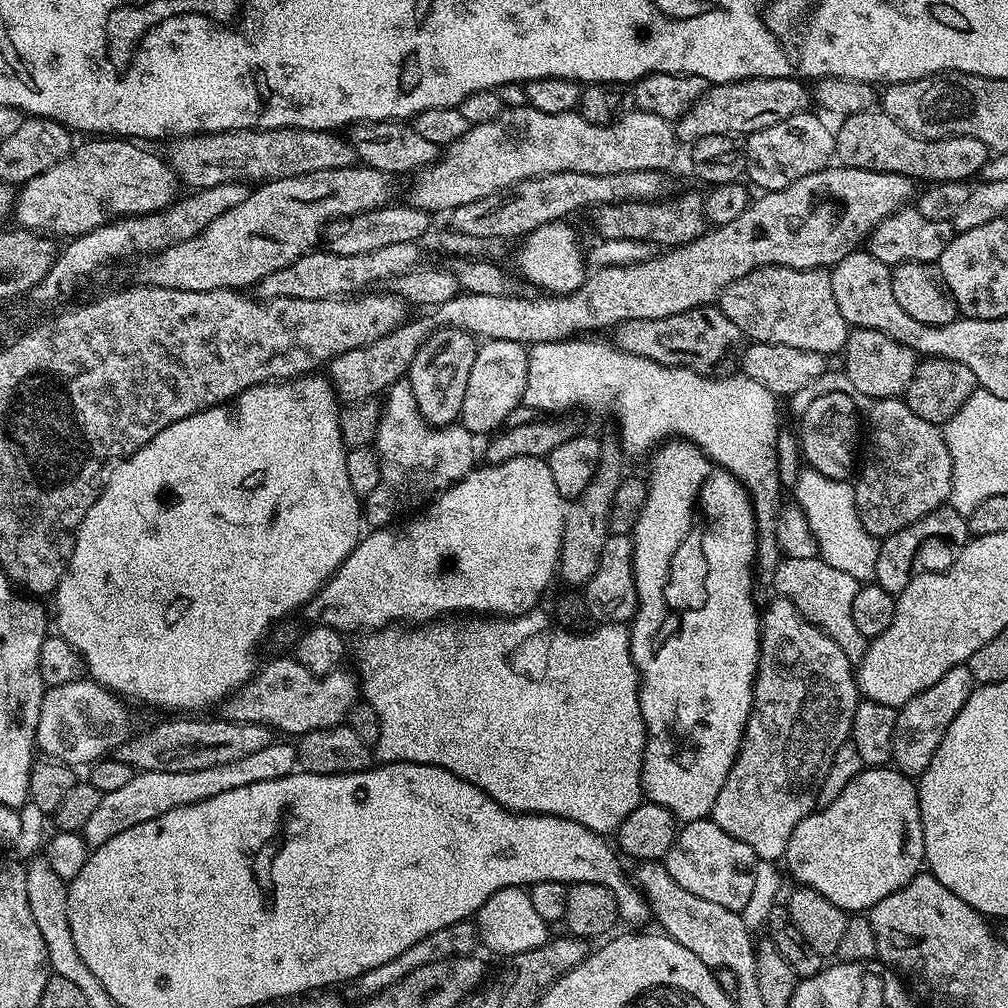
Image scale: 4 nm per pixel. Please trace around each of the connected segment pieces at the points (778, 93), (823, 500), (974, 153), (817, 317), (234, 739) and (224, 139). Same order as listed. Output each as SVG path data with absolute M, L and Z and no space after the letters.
M755 76L749 80L735 80L709 86L675 121L676 135L681 141L691 142L710 134L726 134L746 138L752 132L766 130L782 118L805 111L810 104L810 92L795 78L766 78Z
M804 466L797 476L794 491L812 525L820 559L850 574L850 578L871 581L876 574L881 541L862 522L860 511L856 509L855 487L848 480L831 480Z
M869 110L853 116L846 116L839 121L839 124L840 129L837 127L834 132L836 138L835 159L846 168L861 168L862 170L873 168L875 172L893 172L911 176L917 182L928 180L924 182L945 184L951 180L971 181L970 178L975 172L976 175L983 173L984 164L990 159L989 148L982 142L978 142L978 138L947 136L941 140L923 140L920 136L910 134L910 130L898 126L898 122L894 122L894 118L890 118L882 110Z
M773 264L759 268L738 278L738 282L730 282L730 286L726 286L720 295L718 307L726 314L726 318L730 318L730 322L734 322L734 326L738 326L741 334L757 344L770 342L794 346L803 352L817 352L828 358L831 352L839 353L843 349L850 335L850 325L834 300L832 273L822 268L791 268Z
M184 718L188 720L168 720L165 724L158 724L150 729L145 736L140 736L137 740L131 738L125 739L123 743L115 749L115 759L128 763L130 767L142 772L177 772L178 770L206 770L206 766L222 766L222 762L234 762L234 758L246 758L246 754L254 754L258 750L262 750L262 746L273 743L274 732L267 724L239 724L227 718L219 718L220 720L192 720L196 718Z
M243 128L237 132L200 132L197 136L182 136L173 139L165 152L163 159L176 171L177 177L184 180L192 190L218 186L222 182L267 182L281 180L291 176L310 174L318 170L338 170L350 168L357 163L356 151L348 143L343 135L335 131L315 132L314 130L302 130L301 128Z

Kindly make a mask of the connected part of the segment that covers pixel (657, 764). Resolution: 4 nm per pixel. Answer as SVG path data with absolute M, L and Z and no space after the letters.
M669 438L659 445L651 453L652 459L652 473L646 476L648 482L648 493L646 494L646 502L642 508L642 514L638 518L638 522L632 527L630 533L632 537L632 564L634 566L634 576L636 578L636 593L638 594L638 604L636 606L636 614L630 621L630 631L627 633L630 638L630 650L632 651L632 661L636 667L636 672L640 676L640 705L642 706L642 718L644 725L648 731L648 741L644 747L644 765L640 771L640 786L643 795L647 797L651 803L658 806L664 806L666 810L670 810L672 815L676 817L677 821L687 822L689 820L703 820L711 813L714 802L718 798L718 794L722 790L722 786L726 782L730 770L736 761L736 755L740 753L740 745L744 743L744 728L748 725L748 720L752 717L752 692L756 688L756 668L760 665L760 633L762 631L762 616L758 611L756 612L756 604L752 601L752 568L754 572L754 565L758 560L758 531L756 524L756 514L753 503L749 497L748 489L740 480L732 475L730 471L725 469L722 465L709 459L707 453L703 451L698 445L693 444L687 439Z

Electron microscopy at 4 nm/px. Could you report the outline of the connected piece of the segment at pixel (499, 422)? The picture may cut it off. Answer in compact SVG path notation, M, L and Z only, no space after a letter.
M484 340L477 347L470 382L466 382L466 398L462 398L459 423L468 432L495 433L503 429L507 416L524 398L528 374L528 348L518 342Z

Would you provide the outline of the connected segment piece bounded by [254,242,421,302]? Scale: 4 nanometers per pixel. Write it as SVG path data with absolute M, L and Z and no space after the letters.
M398 242L394 246L382 246L370 254L338 254L331 250L313 250L300 256L290 266L266 274L254 292L259 299L267 302L276 298L302 298L303 300L331 300L348 298L363 293L379 280L391 281L400 275L413 271L420 263L420 247L417 242Z

